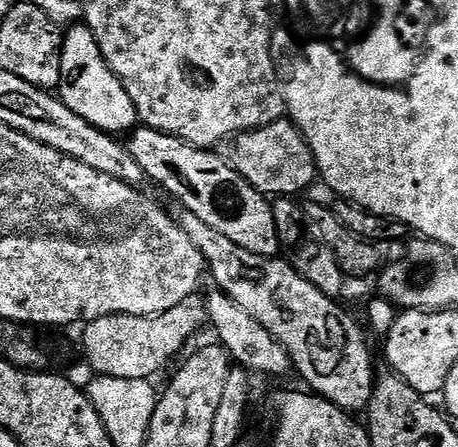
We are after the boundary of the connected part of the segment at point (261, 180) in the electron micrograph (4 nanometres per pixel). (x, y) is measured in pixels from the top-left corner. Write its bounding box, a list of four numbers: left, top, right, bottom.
[216,117,319,197]

